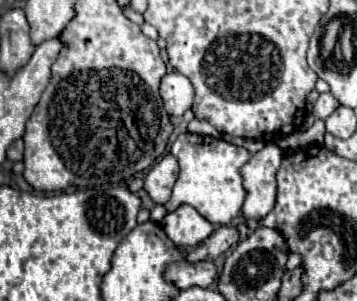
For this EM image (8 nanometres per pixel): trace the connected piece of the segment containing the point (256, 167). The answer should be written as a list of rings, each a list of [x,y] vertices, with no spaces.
[[[266,144],[240,170],[244,188],[248,192],[242,206],[242,216],[250,230],[256,230],[260,220],[276,204],[276,172],[280,168],[280,162],[282,150],[276,144]]]

